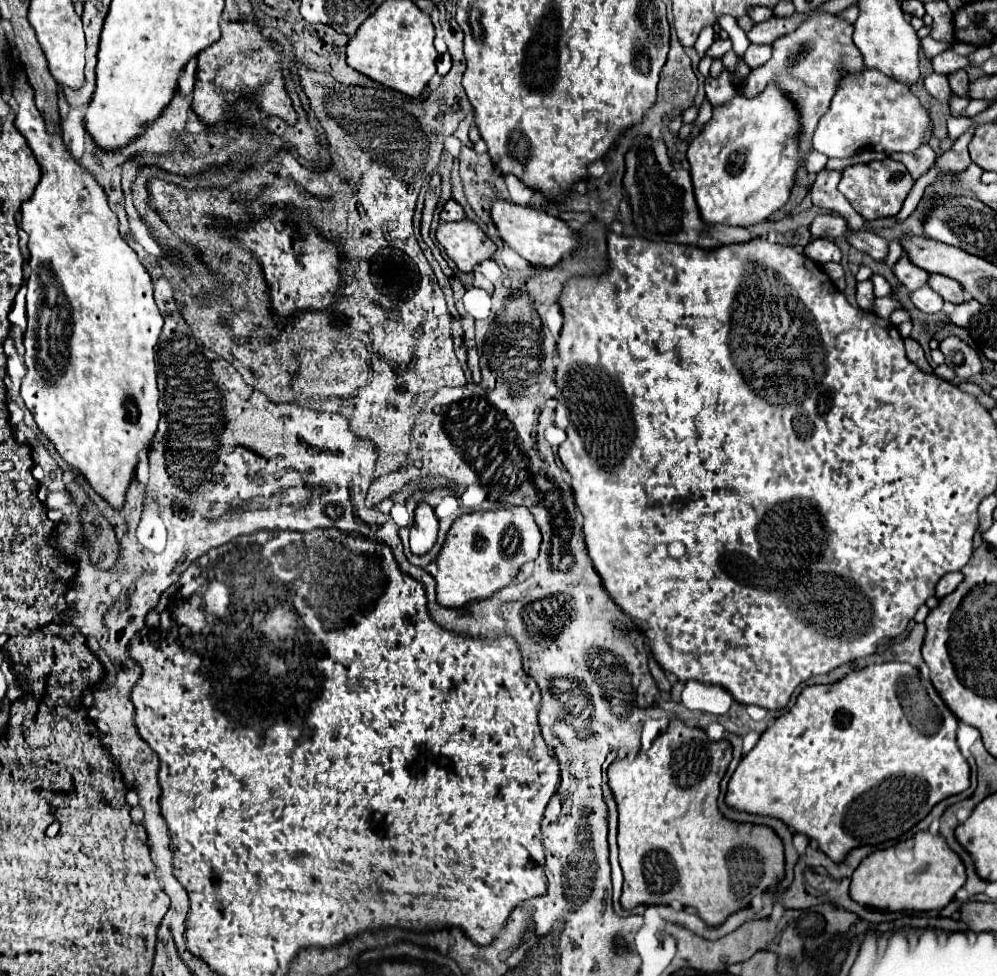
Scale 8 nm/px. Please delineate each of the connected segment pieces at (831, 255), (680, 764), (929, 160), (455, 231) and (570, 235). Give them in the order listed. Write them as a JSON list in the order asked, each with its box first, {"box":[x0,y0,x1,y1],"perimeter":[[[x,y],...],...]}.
[{"box":[805,239,841,265],"perimeter":[[[813,239],[813,241],[805,247],[805,255],[807,255],[811,261],[819,263],[819,265],[829,263],[829,261],[835,261],[835,263],[841,261],[841,251],[839,251],[839,247],[837,247],[833,241],[829,241],[829,239],[819,239],[819,241]]]},{"box":[609,719,783,927],"perimeter":[[[673,719],[667,733],[659,735],[649,751],[639,753],[633,763],[617,759],[609,767],[609,789],[619,811],[617,843],[619,863],[625,875],[619,903],[625,911],[639,905],[679,903],[681,907],[693,907],[707,927],[719,927],[729,915],[747,907],[755,895],[783,881],[783,845],[775,831],[761,825],[731,823],[717,809],[719,781],[729,763],[731,745],[727,741],[711,741],[703,729],[687,727],[681,719]]]},{"box":[891,145,937,179],"perimeter":[[[921,145],[915,153],[895,153],[891,155],[895,161],[903,163],[907,167],[907,171],[911,173],[913,179],[919,179],[925,171],[929,171],[929,167],[935,163],[937,155],[929,145]]]},{"box":[435,219,497,273],"perimeter":[[[469,219],[441,223],[435,235],[445,253],[463,273],[471,273],[475,265],[491,259],[497,249],[495,243],[479,229],[479,225]]]},{"box":[491,201,579,267],"perimeter":[[[507,201],[507,203],[495,203],[495,207],[491,207],[491,217],[493,223],[497,225],[501,239],[535,267],[553,267],[565,255],[579,249],[579,233],[573,231],[563,219],[553,217],[541,209],[521,207]]]}]

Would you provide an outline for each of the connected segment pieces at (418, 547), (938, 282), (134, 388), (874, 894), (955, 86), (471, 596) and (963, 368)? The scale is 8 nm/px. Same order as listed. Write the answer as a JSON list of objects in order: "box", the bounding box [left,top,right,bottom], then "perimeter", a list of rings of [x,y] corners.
[{"box":[411,503,439,555],"perimeter":[[[421,503],[415,509],[415,523],[411,527],[411,553],[413,555],[425,555],[431,551],[431,547],[437,541],[439,521],[433,513],[433,509],[427,503]]]},{"box":[927,273,965,303],"perimeter":[[[935,273],[935,275],[929,275],[927,285],[933,291],[937,291],[943,297],[943,301],[947,301],[947,303],[963,303],[965,301],[963,289],[959,287],[959,283],[955,283],[955,279],[947,279],[945,275]]]},{"box":[13,63,163,509],"perimeter":[[[13,63],[13,73],[15,73],[15,89],[13,89],[13,97],[19,105],[17,109],[17,119],[15,125],[21,131],[21,135],[27,139],[39,167],[41,167],[41,181],[35,187],[31,199],[27,199],[21,205],[21,227],[23,231],[29,235],[29,251],[31,251],[31,275],[27,281],[27,331],[23,335],[23,343],[25,343],[25,367],[27,373],[21,381],[21,399],[25,403],[25,407],[31,411],[39,431],[53,443],[55,451],[73,467],[79,471],[79,475],[93,487],[93,491],[97,495],[101,495],[113,509],[121,509],[123,501],[125,501],[125,493],[131,485],[131,481],[135,479],[135,469],[139,465],[139,451],[143,449],[151,449],[153,445],[153,437],[157,431],[157,423],[159,423],[159,389],[155,389],[155,343],[159,339],[161,327],[163,327],[163,315],[157,309],[155,301],[153,301],[153,283],[149,273],[145,271],[145,267],[139,263],[137,253],[127,245],[127,241],[121,237],[119,227],[117,227],[117,215],[109,209],[107,205],[107,195],[103,189],[99,189],[99,183],[91,181],[91,175],[87,175],[87,171],[71,157],[71,153],[65,149],[61,135],[49,135],[45,129],[45,119],[41,115],[41,111],[35,107],[33,101],[33,93],[31,87],[27,83],[27,79],[19,73],[17,65]]]},{"box":[849,831,965,911],"perimeter":[[[929,831],[915,833],[913,839],[901,841],[889,849],[875,851],[863,859],[855,869],[849,885],[849,895],[855,903],[877,909],[877,911],[941,911],[955,893],[965,885],[965,867],[961,859],[947,847],[941,835],[931,835]]]},{"box":[947,71,969,97],"perimeter":[[[955,71],[951,75],[947,75],[949,79],[949,87],[953,93],[961,95],[961,97],[967,97],[967,87],[969,87],[969,77],[965,71]]]},{"box":[437,507,541,609],"perimeter":[[[507,507],[497,511],[475,511],[459,517],[447,533],[437,557],[437,603],[463,609],[467,603],[489,599],[493,593],[511,585],[523,563],[539,553],[541,531],[527,507]]]},{"box":[941,337,981,379],"perimeter":[[[947,337],[945,341],[941,341],[941,351],[945,355],[945,365],[951,367],[957,377],[969,379],[981,373],[979,353],[959,337]]]}]

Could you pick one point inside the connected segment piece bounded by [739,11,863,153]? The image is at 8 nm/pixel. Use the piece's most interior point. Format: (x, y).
(806, 65)

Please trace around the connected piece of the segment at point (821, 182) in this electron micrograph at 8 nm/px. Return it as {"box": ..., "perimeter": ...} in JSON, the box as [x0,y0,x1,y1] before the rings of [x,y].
{"box":[811,169,865,229],"perimeter":[[[823,169],[821,173],[817,173],[815,183],[811,185],[813,205],[829,209],[833,213],[839,213],[843,217],[847,215],[847,221],[851,221],[851,227],[853,229],[861,229],[865,221],[859,219],[859,215],[855,213],[855,209],[839,193],[839,189],[837,189],[839,179],[841,179],[841,171],[827,171],[827,169]]]}

